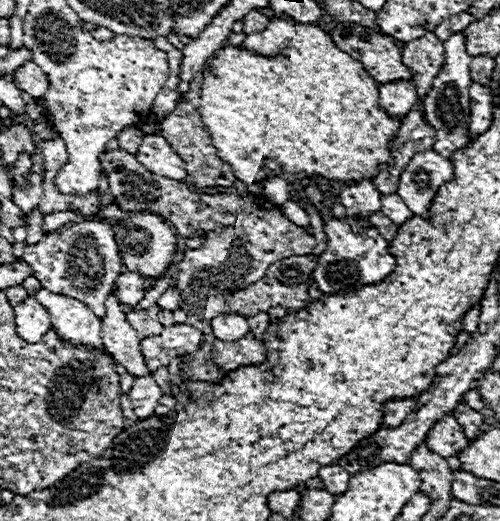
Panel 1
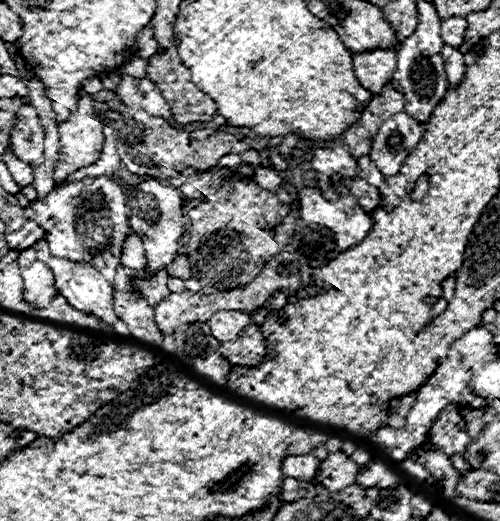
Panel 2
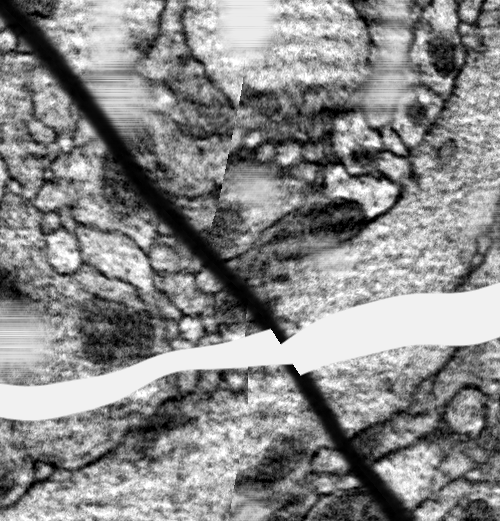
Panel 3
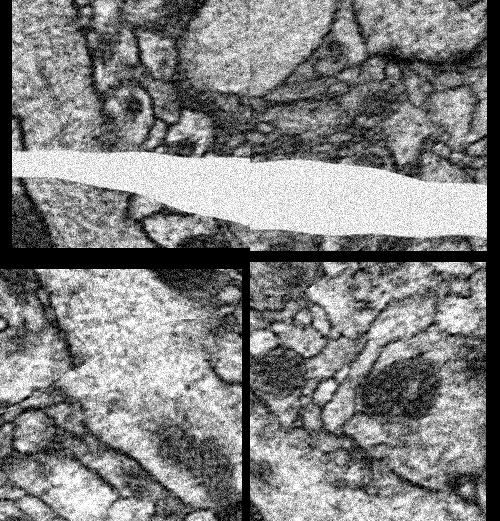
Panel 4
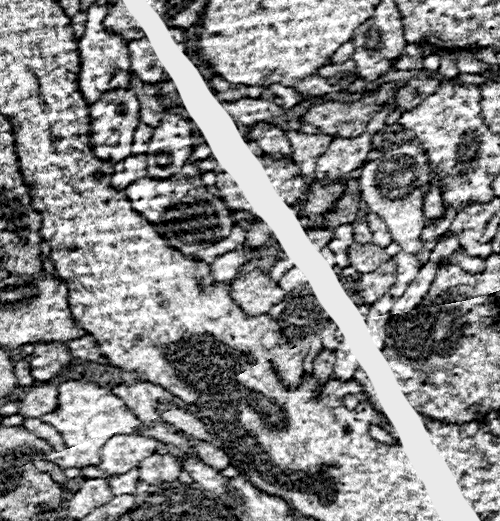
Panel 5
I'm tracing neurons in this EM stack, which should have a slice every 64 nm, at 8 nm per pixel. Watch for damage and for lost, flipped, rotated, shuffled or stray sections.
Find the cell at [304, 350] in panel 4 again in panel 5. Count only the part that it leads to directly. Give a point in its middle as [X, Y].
[367, 258]

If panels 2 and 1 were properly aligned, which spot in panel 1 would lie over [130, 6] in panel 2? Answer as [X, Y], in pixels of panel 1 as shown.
[150, 68]

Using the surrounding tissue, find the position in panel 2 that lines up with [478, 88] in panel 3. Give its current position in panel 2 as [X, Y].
[456, 118]

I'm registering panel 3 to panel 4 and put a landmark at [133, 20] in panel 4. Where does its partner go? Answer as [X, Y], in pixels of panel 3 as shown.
[414, 26]

